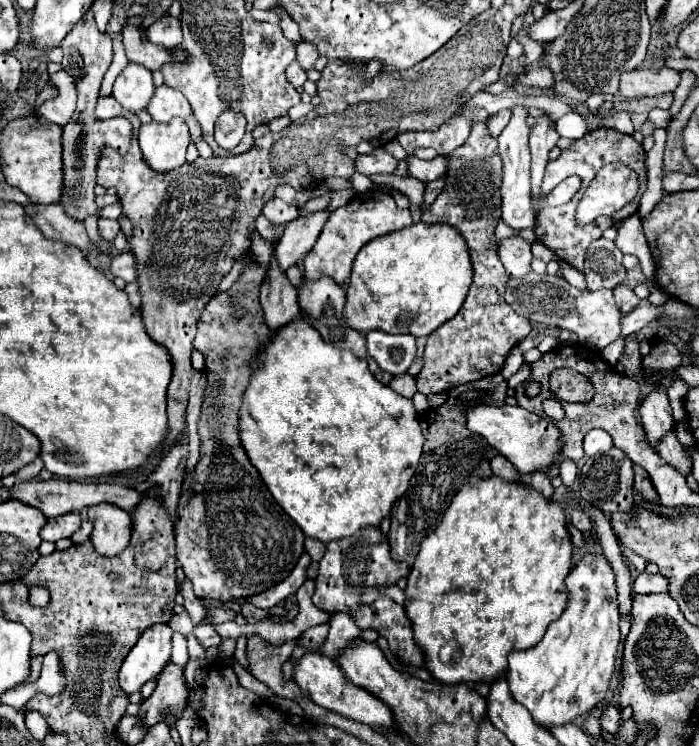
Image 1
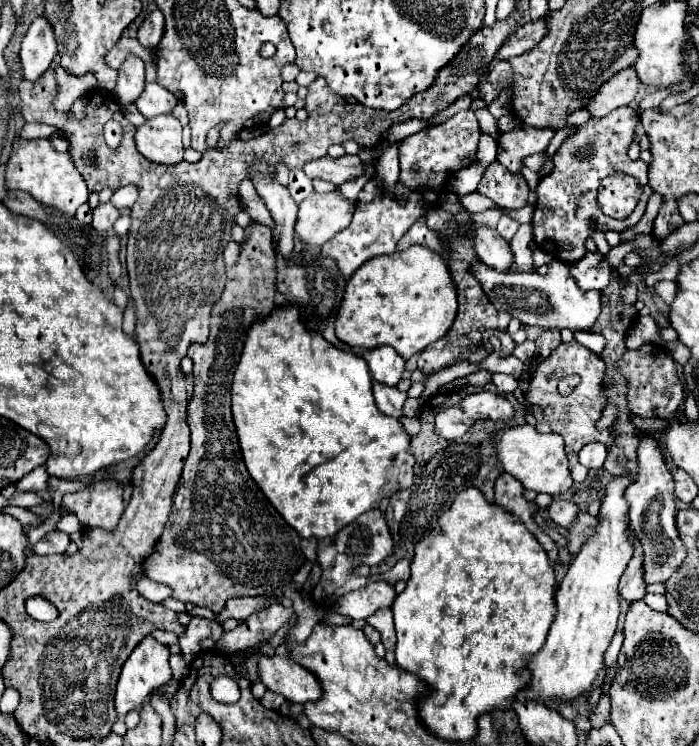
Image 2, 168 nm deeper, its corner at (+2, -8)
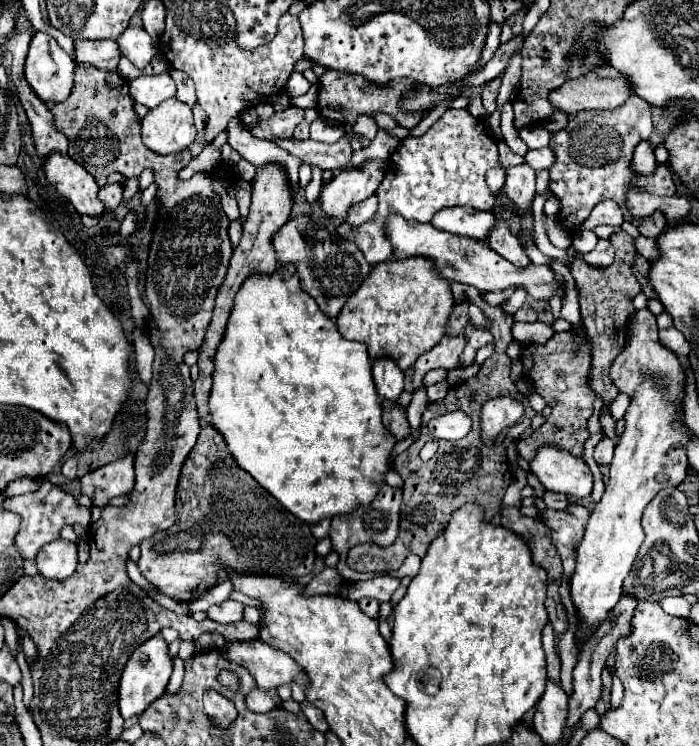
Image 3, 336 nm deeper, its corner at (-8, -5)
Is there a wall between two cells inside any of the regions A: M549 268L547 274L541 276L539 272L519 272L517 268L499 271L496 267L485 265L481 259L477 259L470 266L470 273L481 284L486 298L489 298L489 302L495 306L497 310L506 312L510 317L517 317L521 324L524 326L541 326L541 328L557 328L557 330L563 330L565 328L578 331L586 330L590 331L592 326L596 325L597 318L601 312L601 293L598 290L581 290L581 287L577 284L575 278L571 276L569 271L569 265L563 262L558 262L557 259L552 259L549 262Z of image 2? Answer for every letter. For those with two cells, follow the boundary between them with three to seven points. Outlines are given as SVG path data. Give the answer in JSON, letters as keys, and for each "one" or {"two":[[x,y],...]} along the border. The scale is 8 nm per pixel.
{"A":"one"}

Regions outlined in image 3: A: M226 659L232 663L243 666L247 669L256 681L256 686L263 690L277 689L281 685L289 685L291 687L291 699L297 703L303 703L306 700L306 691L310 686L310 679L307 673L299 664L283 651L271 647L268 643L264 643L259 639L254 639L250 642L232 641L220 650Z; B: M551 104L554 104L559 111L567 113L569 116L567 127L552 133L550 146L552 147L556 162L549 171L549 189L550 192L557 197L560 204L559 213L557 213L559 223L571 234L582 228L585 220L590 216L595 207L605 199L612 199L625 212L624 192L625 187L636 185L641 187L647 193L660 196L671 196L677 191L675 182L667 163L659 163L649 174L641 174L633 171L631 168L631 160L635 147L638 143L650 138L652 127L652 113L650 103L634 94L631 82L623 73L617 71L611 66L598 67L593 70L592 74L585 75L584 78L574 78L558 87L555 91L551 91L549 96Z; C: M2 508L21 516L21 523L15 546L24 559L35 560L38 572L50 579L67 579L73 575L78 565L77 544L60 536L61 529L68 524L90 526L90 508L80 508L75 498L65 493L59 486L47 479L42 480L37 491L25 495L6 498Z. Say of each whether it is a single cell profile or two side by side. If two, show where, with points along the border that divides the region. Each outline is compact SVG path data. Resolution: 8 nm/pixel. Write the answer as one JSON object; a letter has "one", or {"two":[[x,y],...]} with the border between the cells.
{"A":"one","B":{"two":[[633,94],[615,108],[607,110],[585,109],[569,116]]},"C":{"two":[[59,536],[47,542],[36,553],[35,559]]}}

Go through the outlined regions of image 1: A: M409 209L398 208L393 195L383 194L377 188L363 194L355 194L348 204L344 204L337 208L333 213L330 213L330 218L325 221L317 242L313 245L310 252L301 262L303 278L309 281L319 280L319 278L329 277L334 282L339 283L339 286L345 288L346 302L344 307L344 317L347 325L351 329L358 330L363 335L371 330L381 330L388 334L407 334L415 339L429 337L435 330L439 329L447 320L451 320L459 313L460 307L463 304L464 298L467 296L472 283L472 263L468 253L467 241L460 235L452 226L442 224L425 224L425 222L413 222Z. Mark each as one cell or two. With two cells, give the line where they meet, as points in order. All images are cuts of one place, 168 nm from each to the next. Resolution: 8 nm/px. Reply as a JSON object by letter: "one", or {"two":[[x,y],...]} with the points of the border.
{"A":{"two":[[414,223],[405,228],[373,237],[368,241],[354,257],[345,287]]}}

